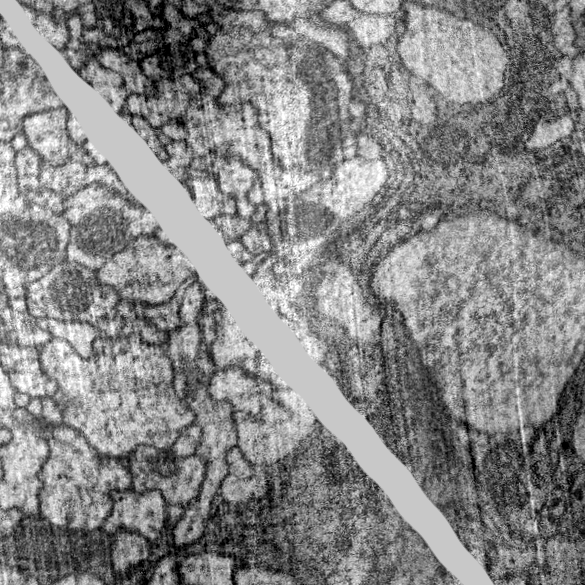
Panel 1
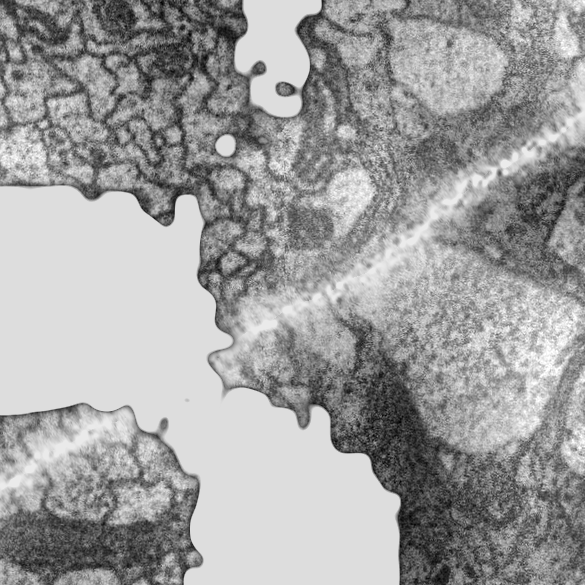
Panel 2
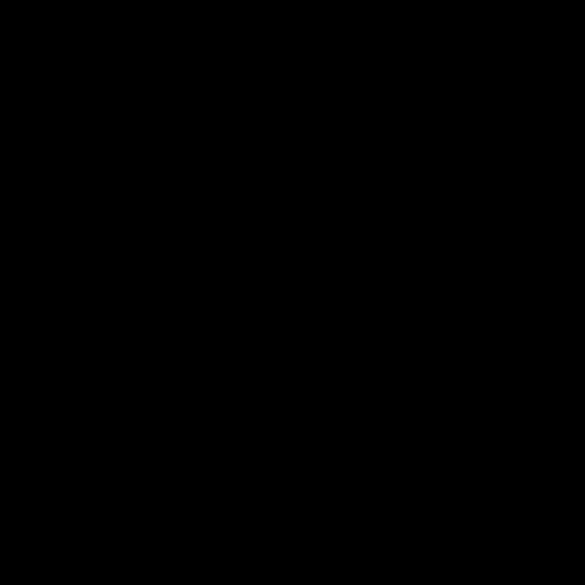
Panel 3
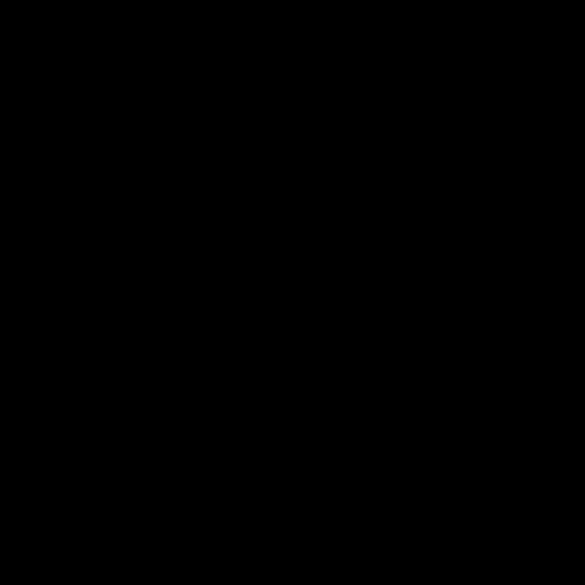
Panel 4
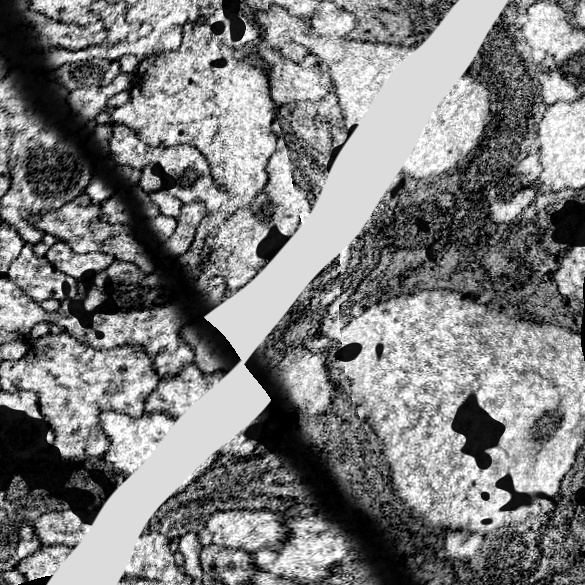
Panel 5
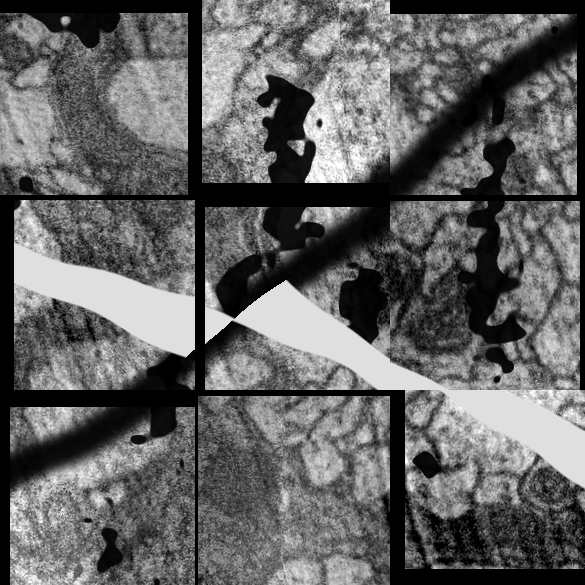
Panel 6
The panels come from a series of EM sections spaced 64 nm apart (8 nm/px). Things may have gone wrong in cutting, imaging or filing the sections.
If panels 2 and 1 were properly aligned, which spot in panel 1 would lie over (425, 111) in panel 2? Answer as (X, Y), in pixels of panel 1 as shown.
(435, 101)

